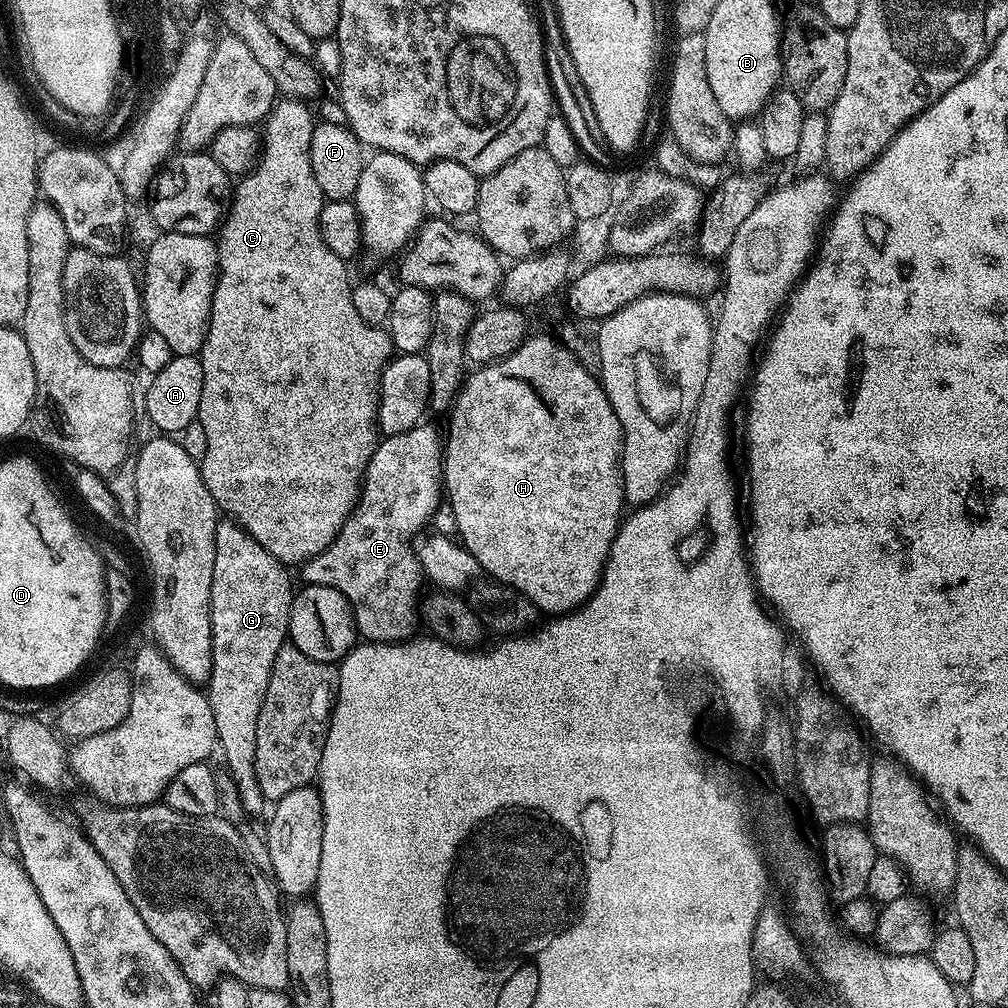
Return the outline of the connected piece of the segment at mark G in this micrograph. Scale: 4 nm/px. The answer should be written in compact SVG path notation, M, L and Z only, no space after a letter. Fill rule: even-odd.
M224 518L216 525L214 542L214 578L210 586L210 606L212 607L212 673L206 685L206 695L210 710L214 714L216 743L219 751L224 751L228 763L231 783L239 790L241 803L249 816L255 816L266 807L261 787L256 781L254 770L254 750L258 738L258 714L262 710L262 698L266 698L266 686L270 682L270 670L278 650L288 640L288 623L294 587L288 577L289 569L281 564L274 554L267 552L251 534L236 520Z

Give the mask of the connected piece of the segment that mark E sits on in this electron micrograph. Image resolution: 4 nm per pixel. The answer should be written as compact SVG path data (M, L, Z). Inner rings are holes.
M421 422L402 434L384 436L379 441L364 471L364 482L356 510L348 515L342 530L312 560L299 569L304 584L325 584L338 590L352 607L356 619L356 631L365 641L373 644L399 644L410 641L417 635L416 623L422 620L422 593L420 587L426 584L417 549L411 540L430 521L442 503L442 481L444 478L444 440L442 432L429 422Z

